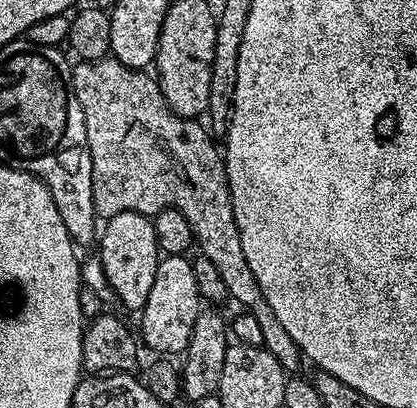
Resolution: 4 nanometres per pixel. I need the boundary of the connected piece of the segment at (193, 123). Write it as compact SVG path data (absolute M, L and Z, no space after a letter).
M112 59L81 61L74 64L72 70L73 93L79 99L79 107L83 107L83 123L87 127L87 147L91 151L91 187L98 218L108 219L123 211L156 215L164 209L174 209L182 213L187 223L191 223L200 256L215 263L229 297L237 300L242 310L255 315L263 330L263 347L271 351L275 359L279 359L286 374L300 374L303 362L301 348L295 339L291 339L291 335L287 335L287 331L283 331L283 323L279 323L275 311L271 311L271 303L267 303L243 255L243 242L239 239L239 227L235 223L235 211L229 194L229 180L225 174L225 159L222 150L213 146L215 141L210 130L204 124L201 126L200 120L183 118L173 113L161 94L156 76L148 72L132 69Z

